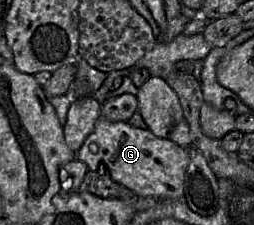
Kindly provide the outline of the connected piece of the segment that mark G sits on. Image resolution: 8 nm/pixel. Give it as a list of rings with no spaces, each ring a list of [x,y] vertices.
[[[101,116],[96,121],[93,132],[76,152],[76,159],[86,163],[90,171],[107,174],[112,180],[141,197],[177,199],[184,196],[184,179],[190,162],[187,148],[179,146],[169,138],[159,138],[149,129],[138,129],[127,122],[111,122]]]

